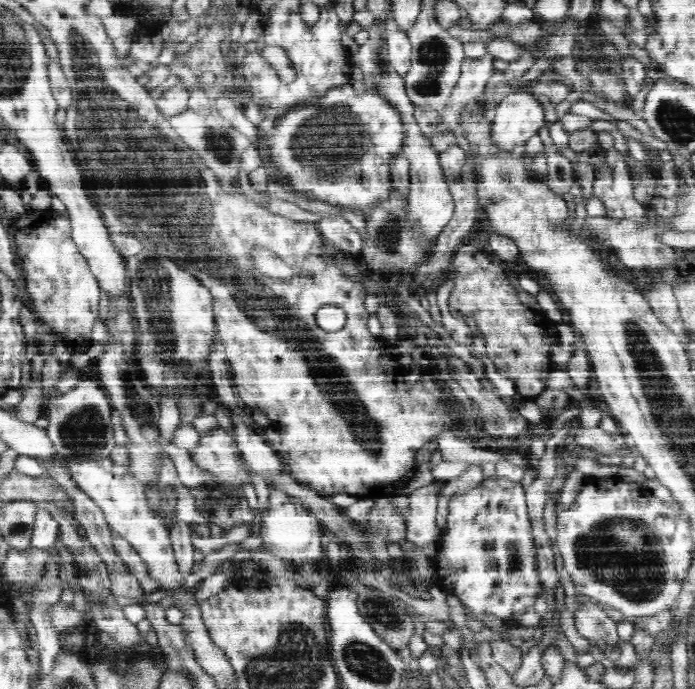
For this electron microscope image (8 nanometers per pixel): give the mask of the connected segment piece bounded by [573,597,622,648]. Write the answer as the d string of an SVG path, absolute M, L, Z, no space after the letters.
M586 597L587 603L581 604L575 610L575 628L588 641L592 640L602 645L619 646L622 641L617 633L617 623L608 617L604 606Z

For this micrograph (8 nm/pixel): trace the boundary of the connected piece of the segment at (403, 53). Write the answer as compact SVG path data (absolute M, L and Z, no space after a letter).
M394 20L387 22L385 42L389 66L404 79L410 70L411 42L407 33L402 32Z

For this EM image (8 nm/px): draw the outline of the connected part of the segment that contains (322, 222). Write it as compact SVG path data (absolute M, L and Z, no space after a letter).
M342 217L320 219L316 225L323 240L338 250L356 256L362 250L362 238Z

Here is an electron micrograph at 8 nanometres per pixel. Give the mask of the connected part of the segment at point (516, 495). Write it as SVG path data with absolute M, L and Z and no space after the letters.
M496 474L484 477L480 486L452 496L447 507L446 528L442 530L442 544L435 561L438 584L446 592L456 595L466 608L470 608L472 616L488 614L514 622L527 608L534 606L536 596L542 590L524 488L521 483Z

